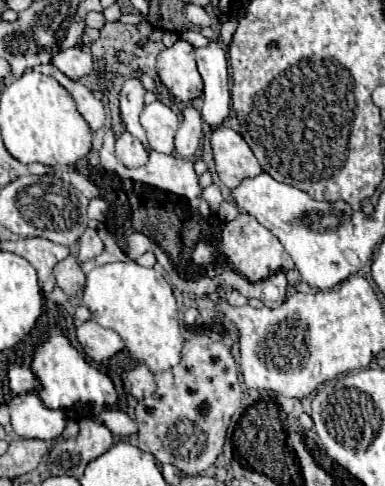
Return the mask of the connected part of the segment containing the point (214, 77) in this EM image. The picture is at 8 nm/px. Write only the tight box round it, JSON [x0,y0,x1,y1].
[196,41,230,127]

